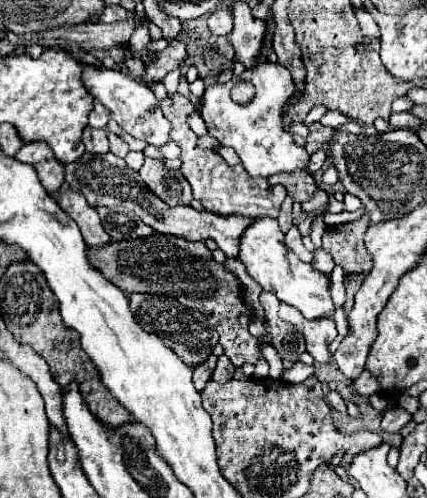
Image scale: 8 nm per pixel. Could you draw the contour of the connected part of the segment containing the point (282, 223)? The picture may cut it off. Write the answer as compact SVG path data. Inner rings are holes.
M287 196L282 203L281 213L279 213L279 217L277 217L279 227L281 227L281 231L283 231L283 233L287 233L287 231L293 227L293 203L294 201L291 199L291 197Z

